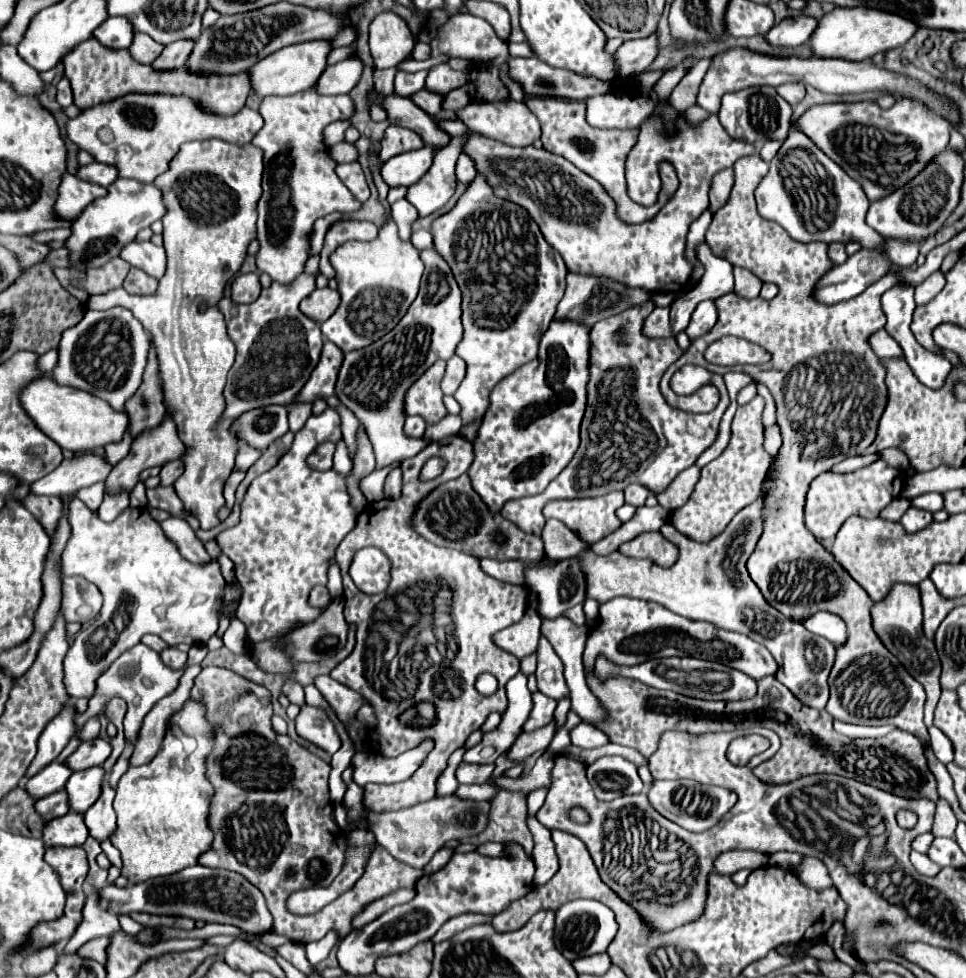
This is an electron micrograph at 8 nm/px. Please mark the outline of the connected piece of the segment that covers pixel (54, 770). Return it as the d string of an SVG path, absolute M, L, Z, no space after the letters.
M51 762L49 766L45 766L39 774L31 776L27 780L27 792L31 792L31 796L35 800L39 798L45 798L53 792L59 792L65 788L65 782L69 780L73 772L65 766L65 764L57 764L57 762Z

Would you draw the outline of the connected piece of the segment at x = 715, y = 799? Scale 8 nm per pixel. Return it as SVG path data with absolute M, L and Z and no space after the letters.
M655 780L649 790L649 802L667 820L673 820L691 832L705 832L717 826L721 818L733 808L737 794L727 788L699 784L695 780Z

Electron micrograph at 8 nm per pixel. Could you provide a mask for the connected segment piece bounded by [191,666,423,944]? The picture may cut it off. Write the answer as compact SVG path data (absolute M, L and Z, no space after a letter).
M203 668L195 678L191 700L205 706L207 720L217 728L213 750L207 758L207 780L215 790L207 814L213 842L197 862L201 866L235 870L257 886L273 916L271 932L287 936L297 944L321 940L331 930L343 940L353 930L353 918L365 906L399 888L413 888L415 880L423 876L423 870L395 860L387 850L377 846L355 888L341 894L317 914L293 916L287 912L285 900L291 892L329 886L343 866L347 838L333 820L333 804L327 788L331 766L311 756L289 736L275 734L271 728L273 708L269 690L227 668Z

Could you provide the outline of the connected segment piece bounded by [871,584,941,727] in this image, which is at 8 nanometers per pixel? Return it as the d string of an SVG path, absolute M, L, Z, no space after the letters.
M893 584L887 596L881 602L873 602L871 606L871 618L873 618L873 630L877 632L883 646L905 666L905 670L923 684L927 692L925 702L925 726L931 727L934 720L935 706L941 696L939 688L939 672L941 662L935 650L933 640L925 638L921 628L921 600L919 600L919 586L915 584Z

